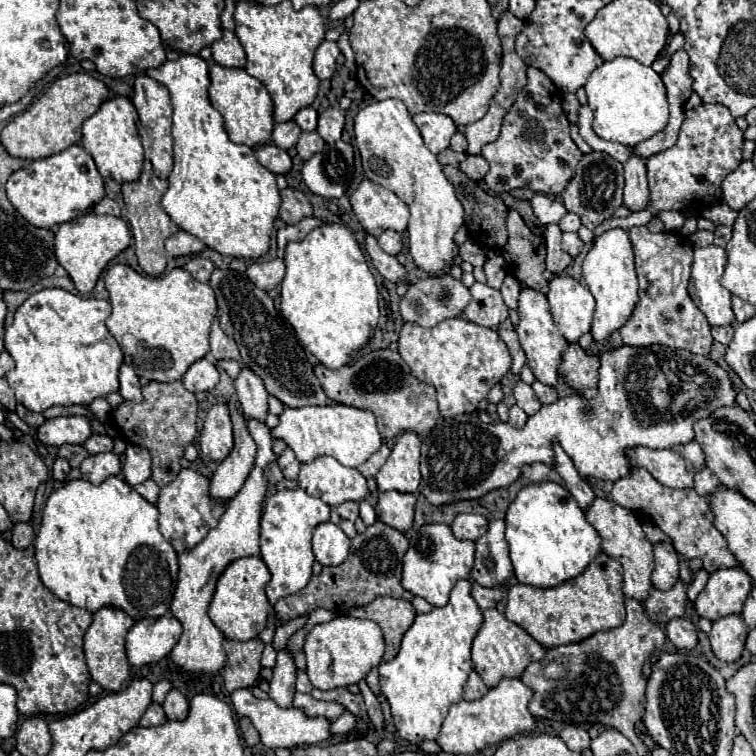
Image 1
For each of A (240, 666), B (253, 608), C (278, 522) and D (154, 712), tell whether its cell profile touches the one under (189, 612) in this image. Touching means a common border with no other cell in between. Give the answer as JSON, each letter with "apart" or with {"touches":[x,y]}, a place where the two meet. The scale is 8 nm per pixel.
{"A":{"touches":[225,654]},"B":{"touches":[214,592]},"C":{"touches":[259,526]},"D":"apart"}

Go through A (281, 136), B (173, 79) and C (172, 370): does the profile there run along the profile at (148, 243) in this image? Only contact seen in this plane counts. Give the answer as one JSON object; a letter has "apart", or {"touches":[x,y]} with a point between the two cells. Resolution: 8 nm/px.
{"A":"apart","B":{"touches":[164,209]},"C":{"touches":[153,275]}}

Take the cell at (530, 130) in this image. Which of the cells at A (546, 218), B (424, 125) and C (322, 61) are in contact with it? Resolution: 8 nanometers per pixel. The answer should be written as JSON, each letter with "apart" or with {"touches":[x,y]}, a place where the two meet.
{"A":{"touches":[548,194]},"B":"apart","C":"apart"}

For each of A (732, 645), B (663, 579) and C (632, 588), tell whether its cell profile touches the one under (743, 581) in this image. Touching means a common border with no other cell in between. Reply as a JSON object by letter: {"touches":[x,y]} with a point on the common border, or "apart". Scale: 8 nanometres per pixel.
{"A":{"touches":[726,615]},"B":"apart","C":"apart"}

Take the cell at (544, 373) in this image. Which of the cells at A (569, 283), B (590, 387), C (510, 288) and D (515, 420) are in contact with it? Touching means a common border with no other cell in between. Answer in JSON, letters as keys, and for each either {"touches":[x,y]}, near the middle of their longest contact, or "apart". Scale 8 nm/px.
{"A":{"touches":[554,320]},"B":{"touches":[560,362]},"C":{"touches":[518,297]},"D":"apart"}

